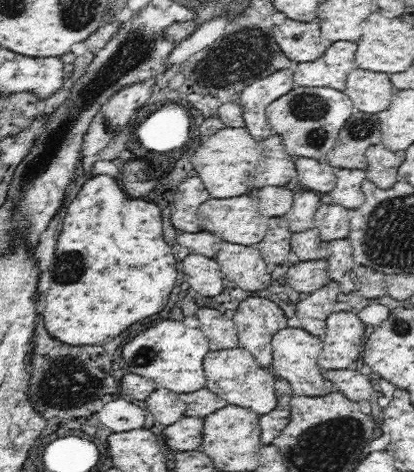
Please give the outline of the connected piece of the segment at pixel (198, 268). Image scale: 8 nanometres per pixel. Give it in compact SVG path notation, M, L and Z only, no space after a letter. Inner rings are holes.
M190 252L182 262L186 282L198 295L215 297L220 294L224 285L220 265L217 260L208 258L202 254Z

